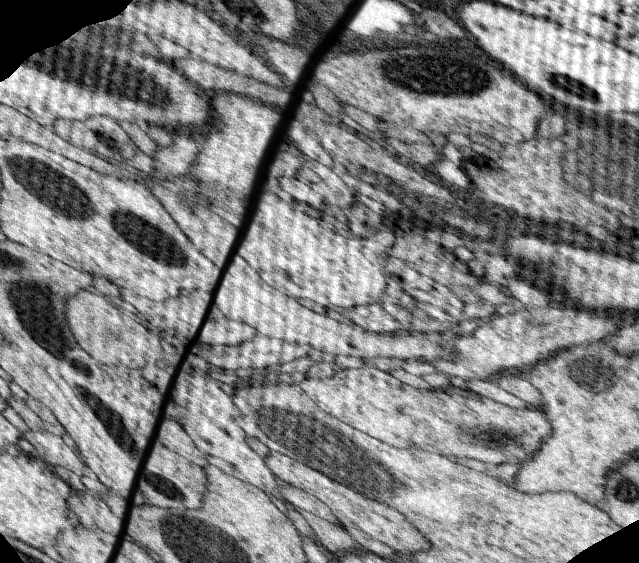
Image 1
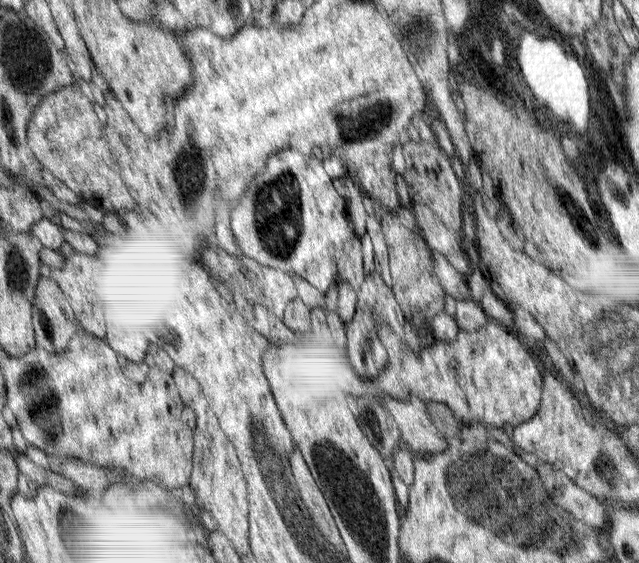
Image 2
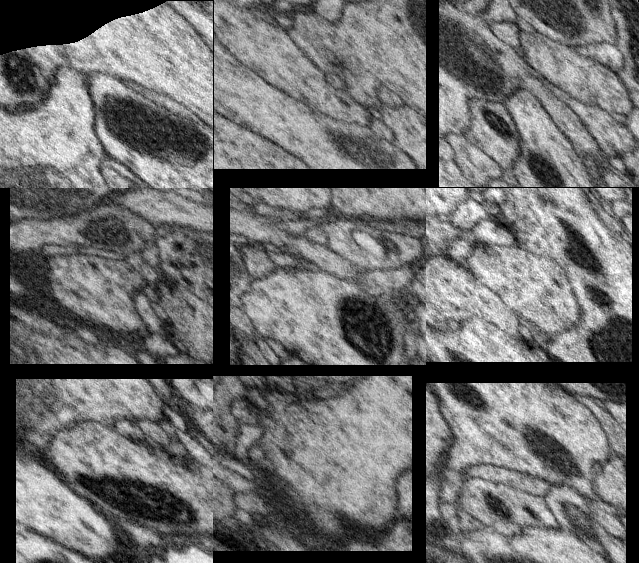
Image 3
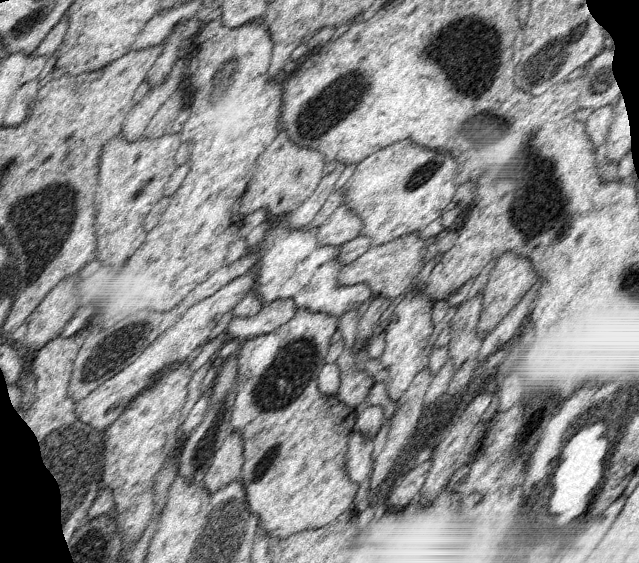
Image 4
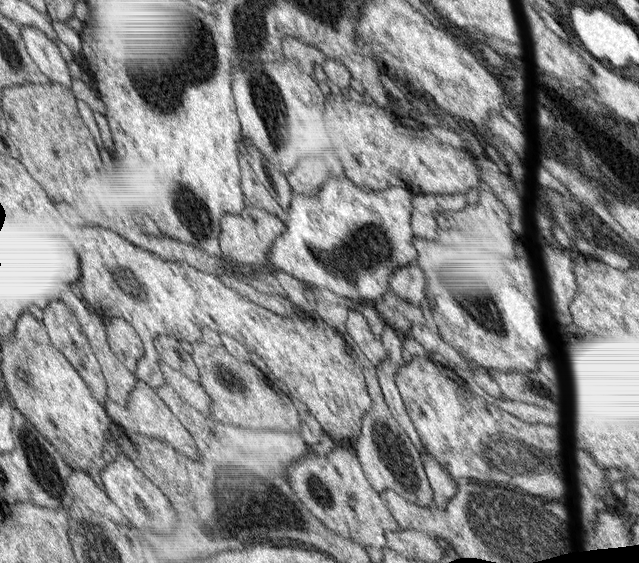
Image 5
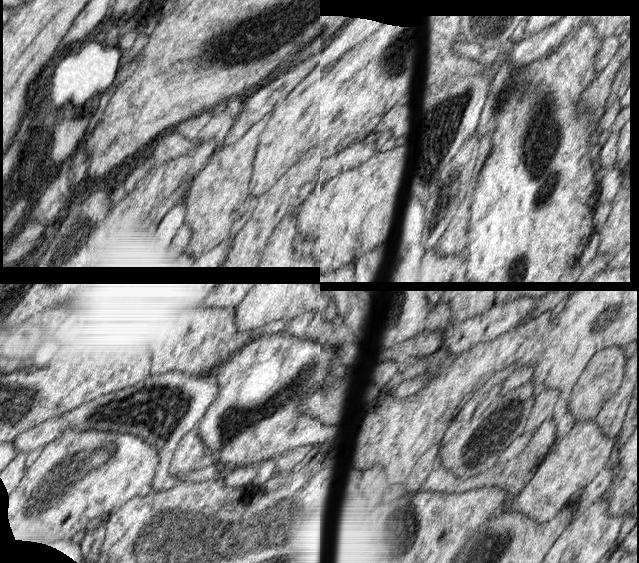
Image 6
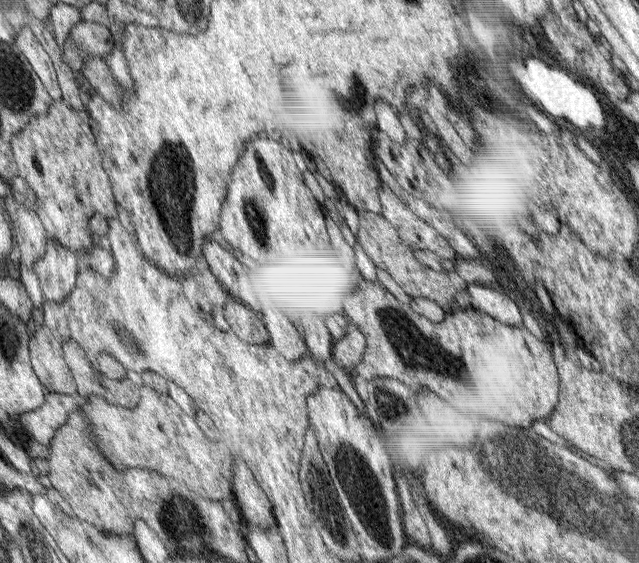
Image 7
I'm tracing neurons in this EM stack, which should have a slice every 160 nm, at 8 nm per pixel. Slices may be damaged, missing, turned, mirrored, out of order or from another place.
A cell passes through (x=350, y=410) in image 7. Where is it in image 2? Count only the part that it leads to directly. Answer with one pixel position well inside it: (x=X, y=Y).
(x=351, y=474)

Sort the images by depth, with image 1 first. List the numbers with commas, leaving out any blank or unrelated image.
1, 3, 2, 7, 4, 5, 6

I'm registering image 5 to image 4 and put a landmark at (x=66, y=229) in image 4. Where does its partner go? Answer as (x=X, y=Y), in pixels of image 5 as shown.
(x=273, y=479)

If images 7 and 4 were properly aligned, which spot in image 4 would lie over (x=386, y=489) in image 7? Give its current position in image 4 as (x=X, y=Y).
(x=149, y=416)

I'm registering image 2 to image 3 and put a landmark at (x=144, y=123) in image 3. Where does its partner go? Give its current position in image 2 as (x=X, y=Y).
(x=363, y=516)

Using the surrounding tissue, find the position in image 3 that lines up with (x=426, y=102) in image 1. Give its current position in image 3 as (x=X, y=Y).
(x=174, y=472)

